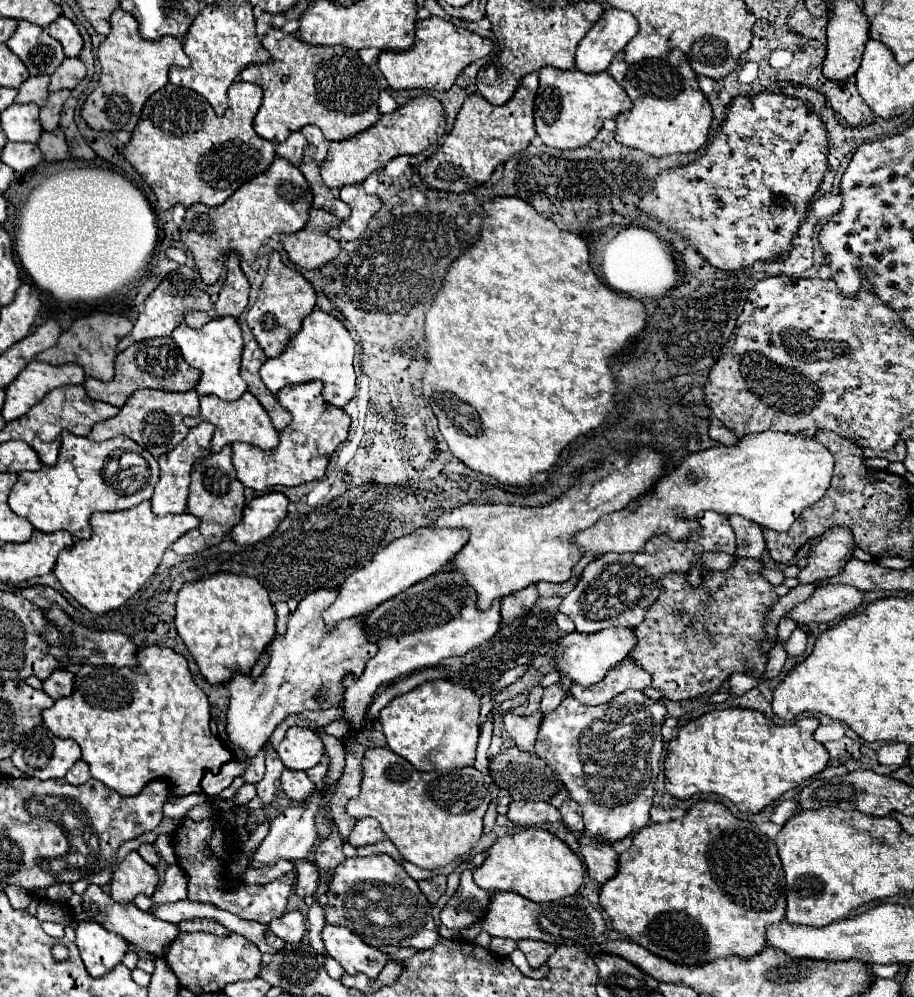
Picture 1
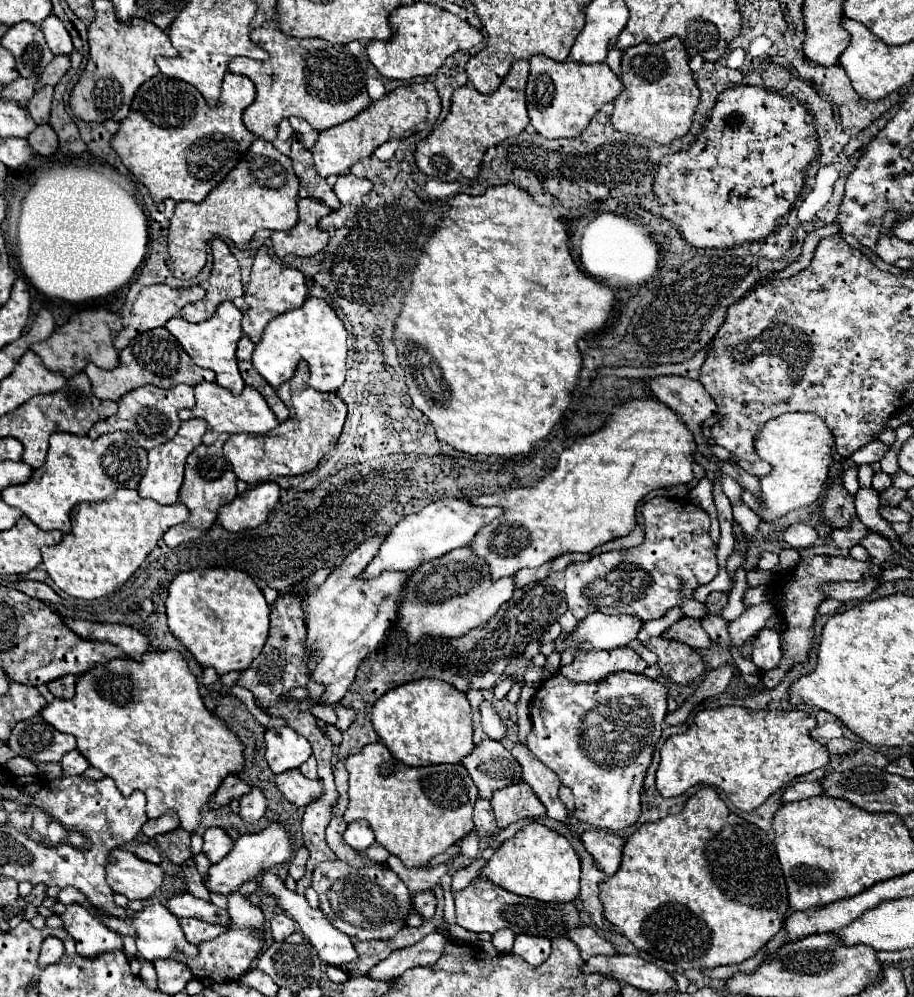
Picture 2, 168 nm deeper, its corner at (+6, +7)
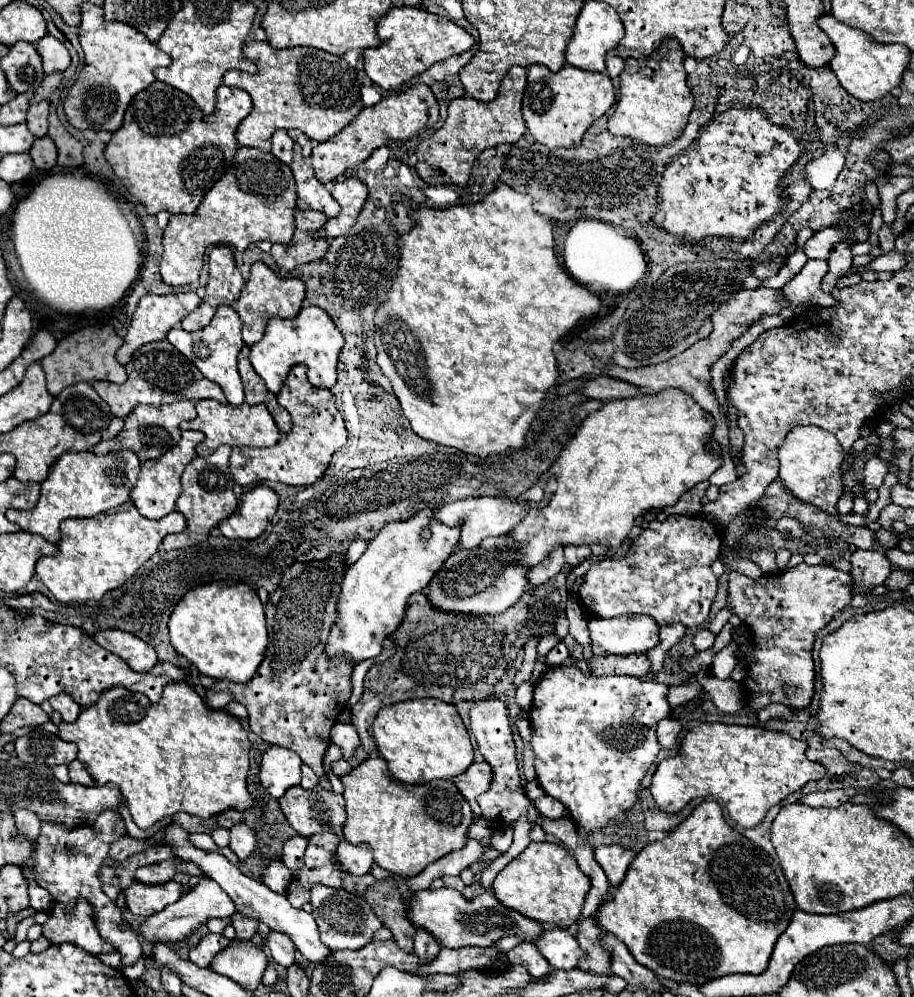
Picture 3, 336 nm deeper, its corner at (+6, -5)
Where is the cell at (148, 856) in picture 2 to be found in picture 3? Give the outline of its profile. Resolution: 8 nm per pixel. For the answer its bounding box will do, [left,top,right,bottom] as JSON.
[136,859,202,885]

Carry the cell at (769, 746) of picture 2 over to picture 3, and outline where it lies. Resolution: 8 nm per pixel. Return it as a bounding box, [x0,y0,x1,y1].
[652,723,826,827]

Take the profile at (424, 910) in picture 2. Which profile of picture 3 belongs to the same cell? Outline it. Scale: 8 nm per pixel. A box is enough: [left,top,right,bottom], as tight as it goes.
[414,929,440,961]

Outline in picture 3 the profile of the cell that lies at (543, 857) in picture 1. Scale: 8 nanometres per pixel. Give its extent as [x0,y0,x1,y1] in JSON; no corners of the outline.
[492,841,590,929]

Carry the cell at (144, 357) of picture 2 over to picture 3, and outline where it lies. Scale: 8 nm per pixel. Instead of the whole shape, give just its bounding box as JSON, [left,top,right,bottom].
[94,339,226,417]

